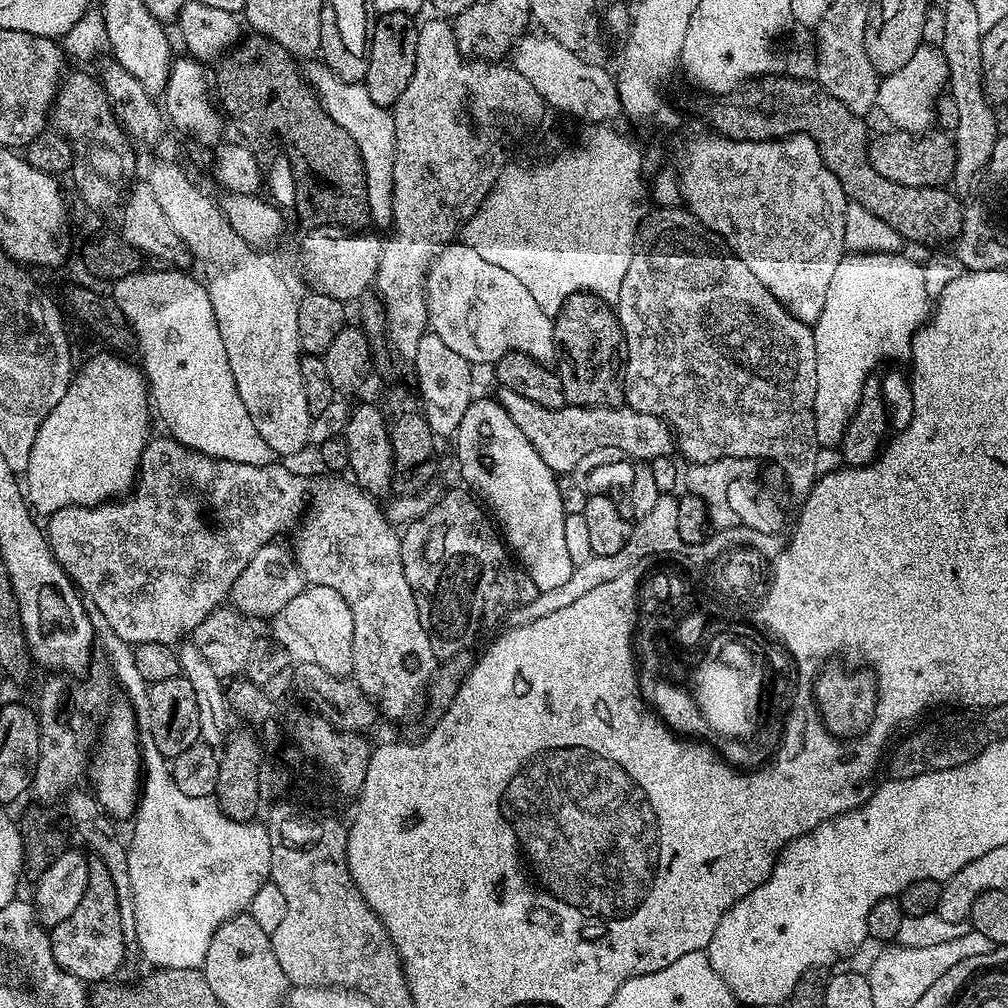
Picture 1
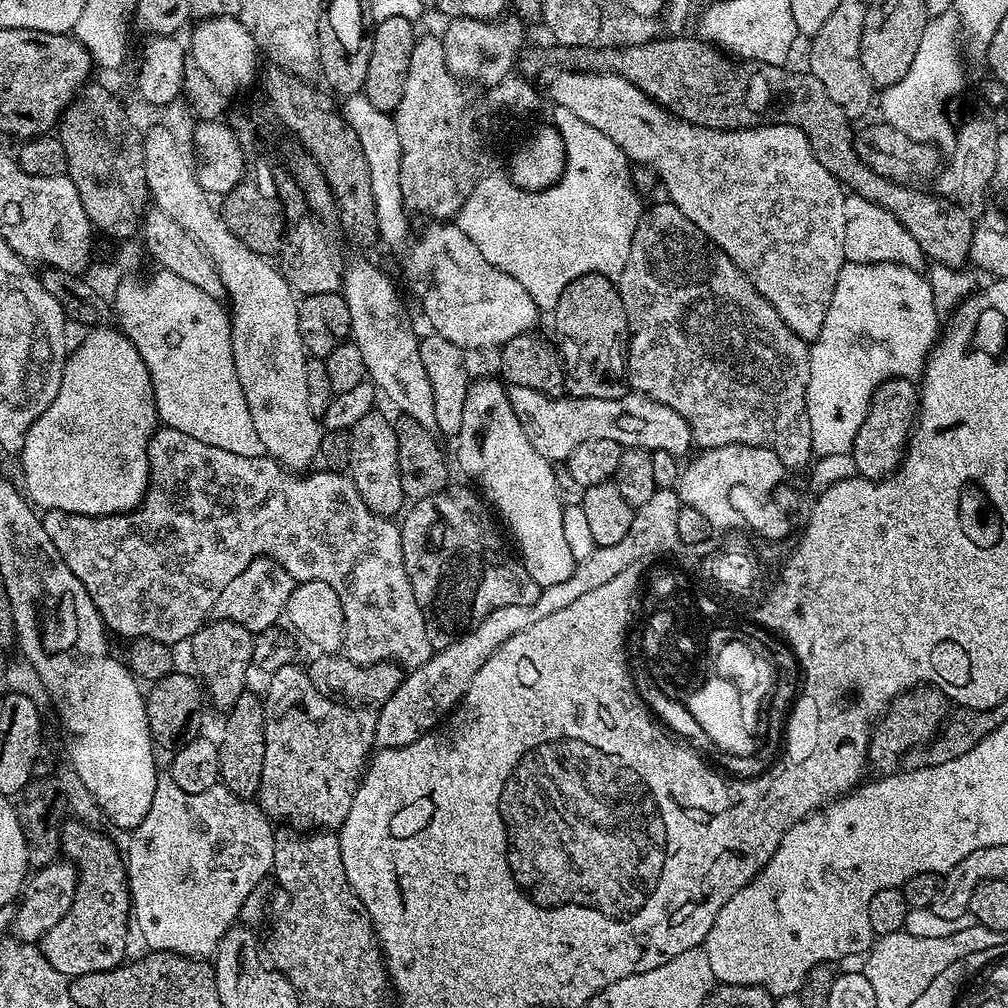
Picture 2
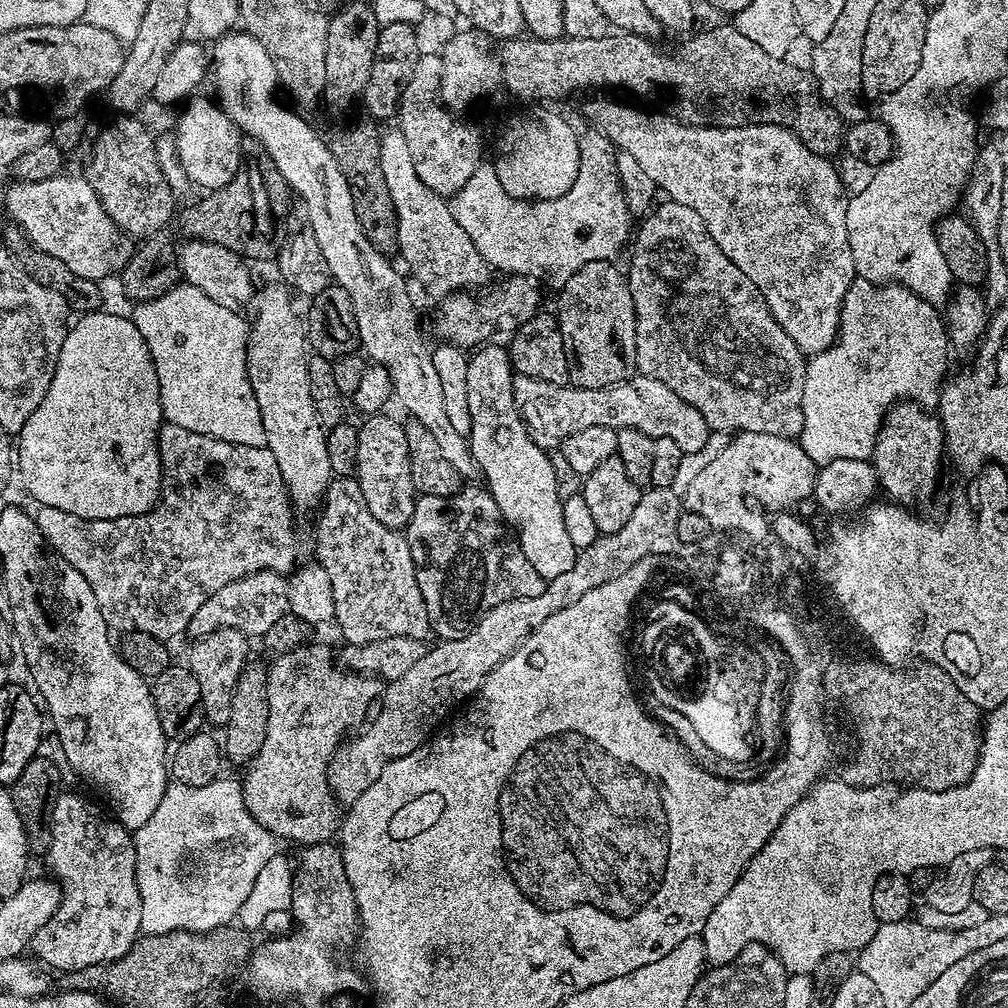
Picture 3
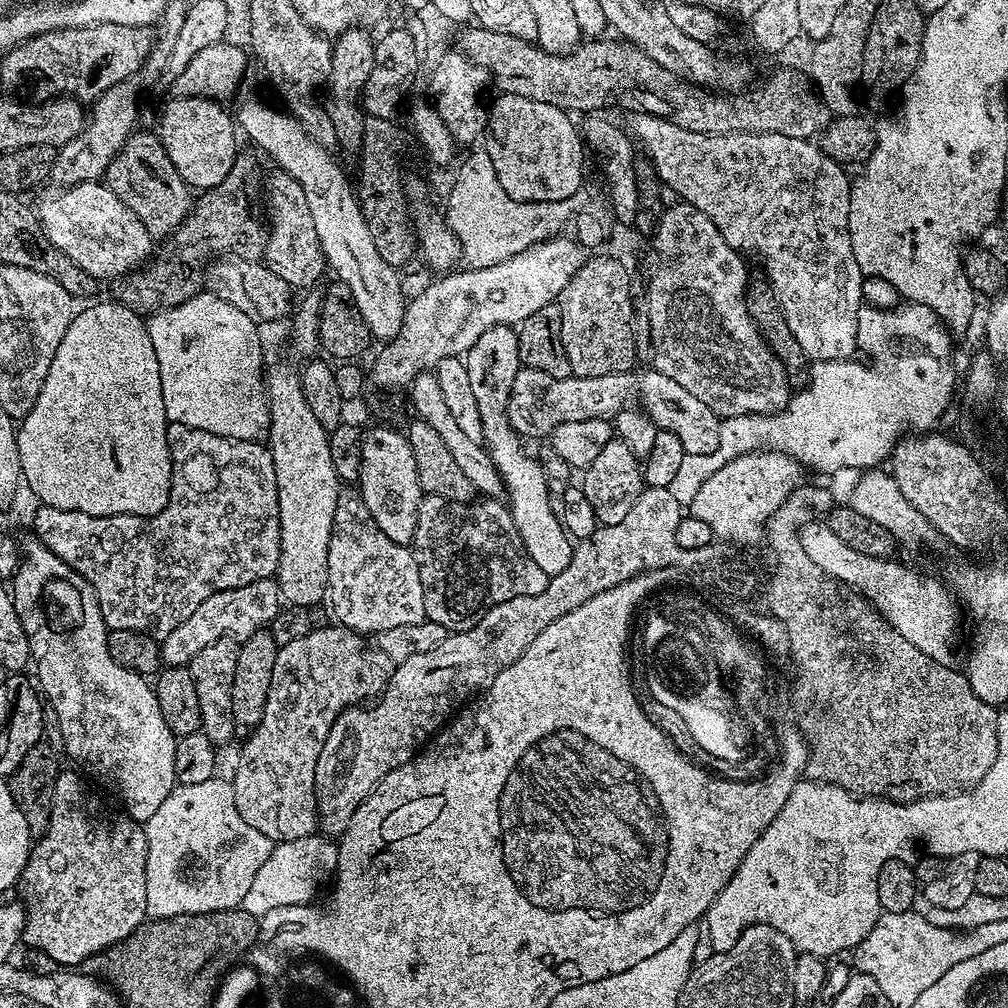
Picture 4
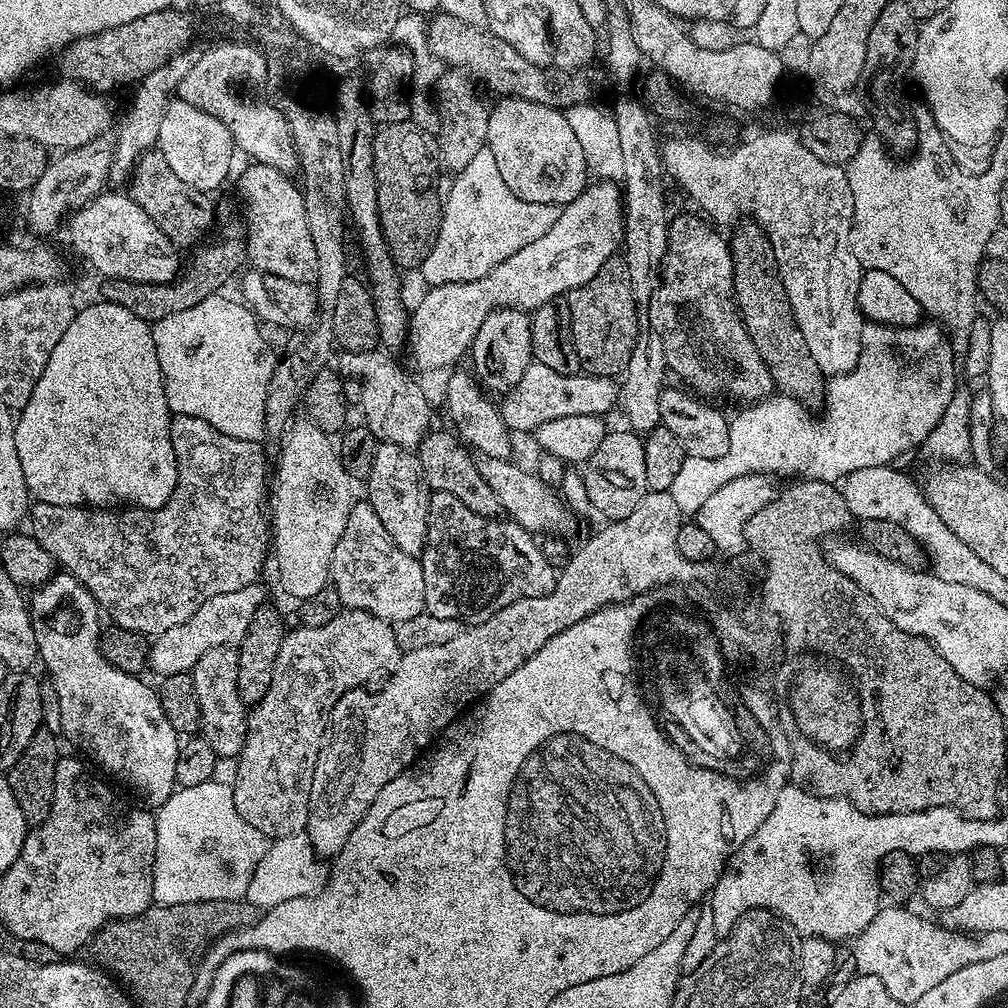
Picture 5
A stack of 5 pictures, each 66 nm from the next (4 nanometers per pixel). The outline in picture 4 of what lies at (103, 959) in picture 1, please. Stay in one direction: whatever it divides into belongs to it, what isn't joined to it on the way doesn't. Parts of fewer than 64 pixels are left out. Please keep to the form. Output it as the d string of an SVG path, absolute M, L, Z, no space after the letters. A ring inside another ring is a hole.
M64 770L56 777L54 798L50 810L50 826L44 831L43 836L33 843L32 852L22 870L18 885L19 891L24 891L22 900L26 905L23 943L25 945L28 943L30 947L37 948L42 955L49 956L56 963L56 966L79 966L81 962L93 956L94 953L105 952L106 949L113 948L118 942L125 940L140 924L145 923L148 916L148 907L146 906L146 854L148 853L148 843L146 842L146 834L137 821L123 811L120 812L107 808L98 797L92 796L87 782L78 773Z

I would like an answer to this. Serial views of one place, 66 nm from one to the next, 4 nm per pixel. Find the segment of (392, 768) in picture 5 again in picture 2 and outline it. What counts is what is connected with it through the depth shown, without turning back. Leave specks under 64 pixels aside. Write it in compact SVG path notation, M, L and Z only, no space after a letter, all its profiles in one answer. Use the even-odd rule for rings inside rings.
M657 488L654 498L650 498L646 506L635 509L630 531L622 542L614 542L614 546L605 548L596 547L588 558L577 563L574 574L570 574L566 582L541 588L538 598L530 606L502 606L486 614L486 618L482 618L482 622L465 636L458 636L452 643L433 651L432 657L425 664L411 669L394 690L393 696L379 705L380 717L377 715L374 720L376 744L380 748L410 746L410 742L431 732L455 709L466 694L474 674L478 674L482 664L507 640L514 638L514 634L534 626L534 622L542 622L542 618L546 618L546 614L554 614L554 610L566 610L570 602L582 598L582 594L590 594L590 590L598 590L598 586L610 582L610 578L618 578L626 566L638 562L643 556L679 553L682 548L678 538L681 507L679 491Z

